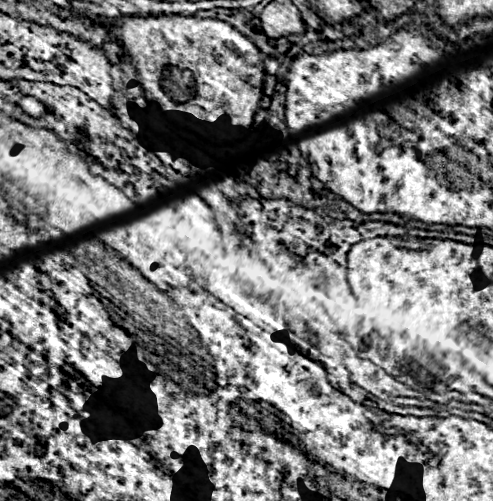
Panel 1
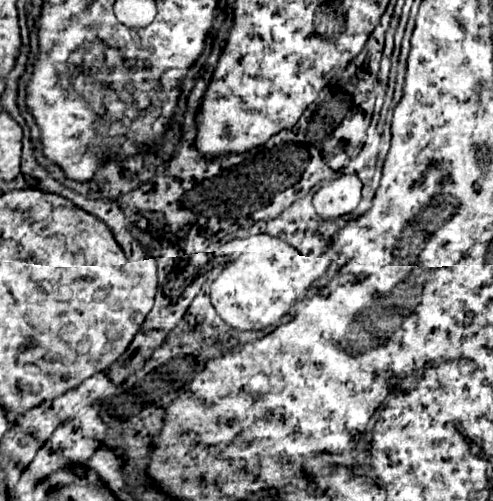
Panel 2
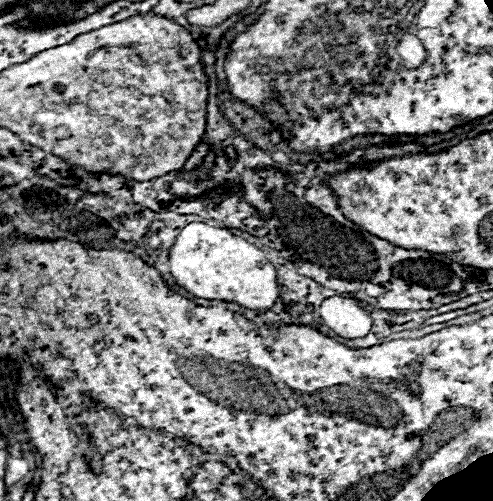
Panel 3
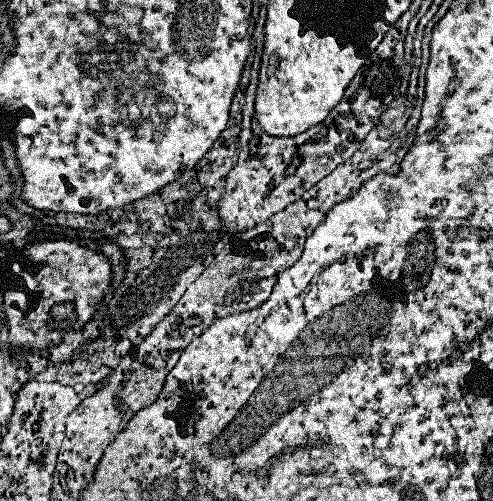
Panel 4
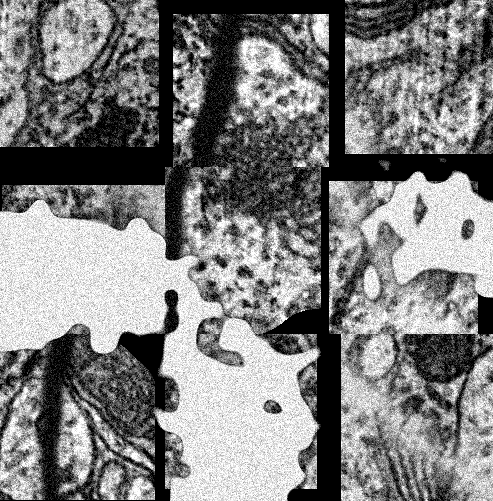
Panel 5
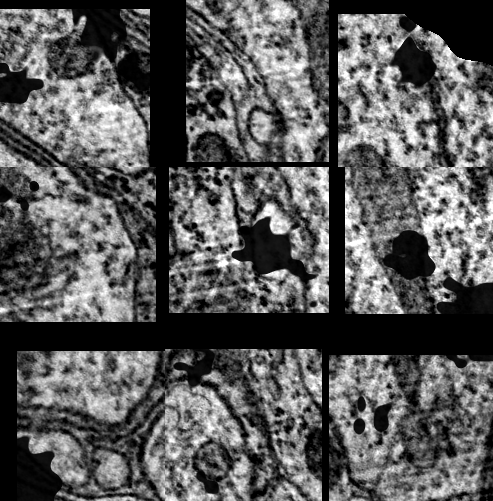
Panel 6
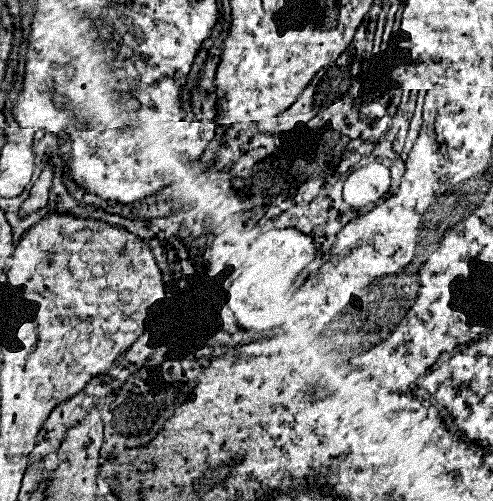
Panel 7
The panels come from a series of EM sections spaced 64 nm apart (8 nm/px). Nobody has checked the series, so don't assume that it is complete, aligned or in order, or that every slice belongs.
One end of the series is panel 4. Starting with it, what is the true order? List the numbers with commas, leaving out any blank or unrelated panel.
4, 1, 6, 5, 7, 3, 2

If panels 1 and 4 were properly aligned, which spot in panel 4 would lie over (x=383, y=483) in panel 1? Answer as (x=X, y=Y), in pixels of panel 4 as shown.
(x=486, y=125)

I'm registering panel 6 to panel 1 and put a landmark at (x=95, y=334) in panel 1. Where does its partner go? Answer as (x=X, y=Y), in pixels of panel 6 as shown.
(x=442, y=215)

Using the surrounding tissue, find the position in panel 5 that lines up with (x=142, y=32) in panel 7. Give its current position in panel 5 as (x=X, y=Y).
(x=221, y=207)

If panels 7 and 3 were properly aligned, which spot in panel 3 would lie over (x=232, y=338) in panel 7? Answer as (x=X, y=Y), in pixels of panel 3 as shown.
(x=157, y=253)

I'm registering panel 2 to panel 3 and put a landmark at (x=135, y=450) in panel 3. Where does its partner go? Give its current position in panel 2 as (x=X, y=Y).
(x=383, y=445)

